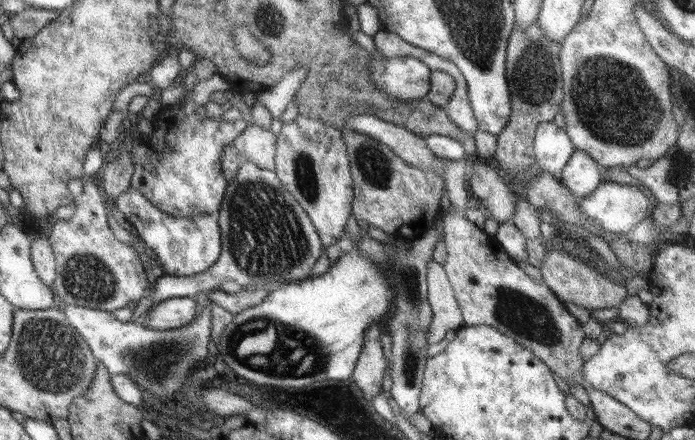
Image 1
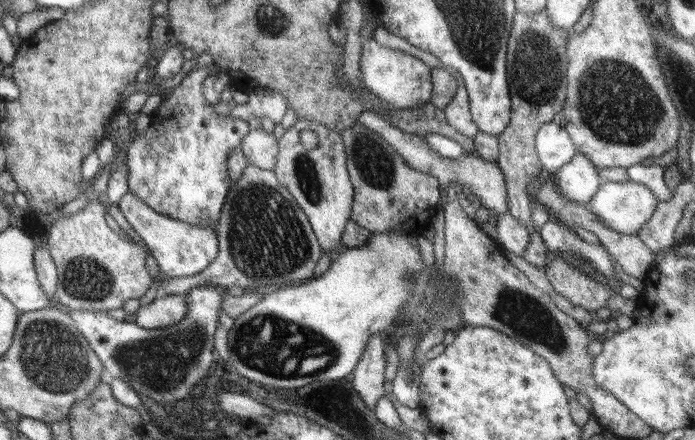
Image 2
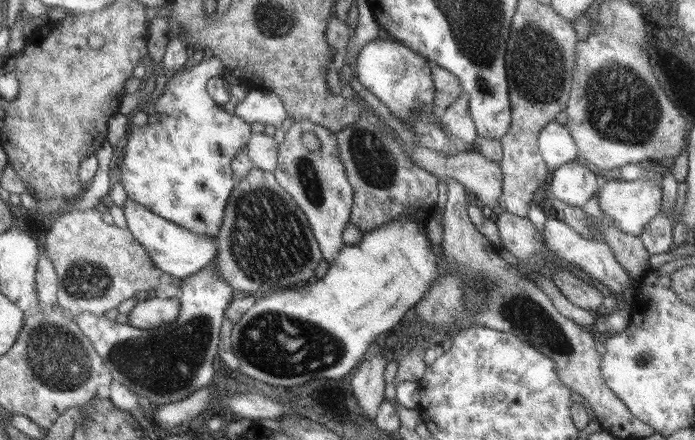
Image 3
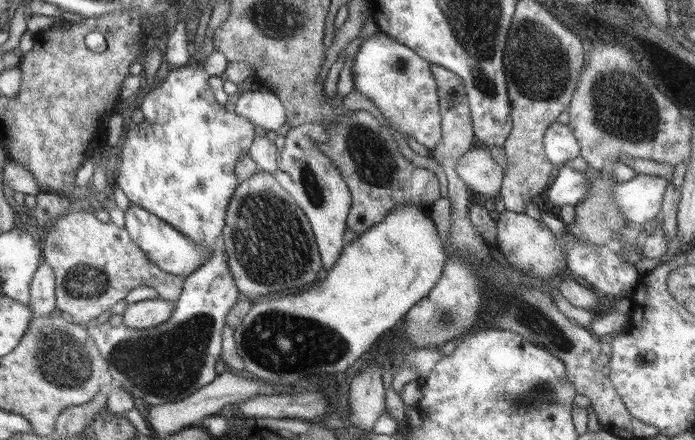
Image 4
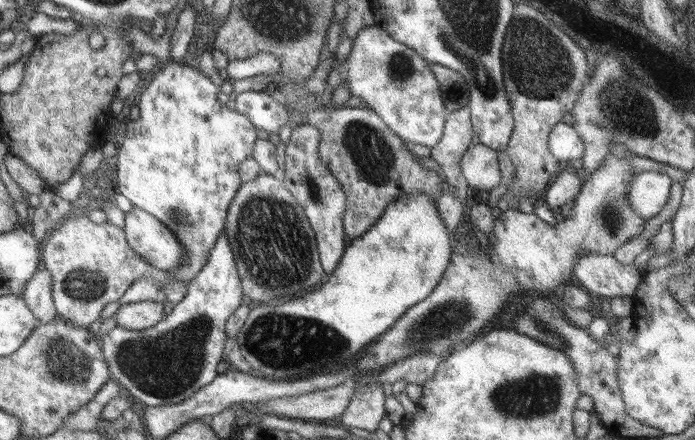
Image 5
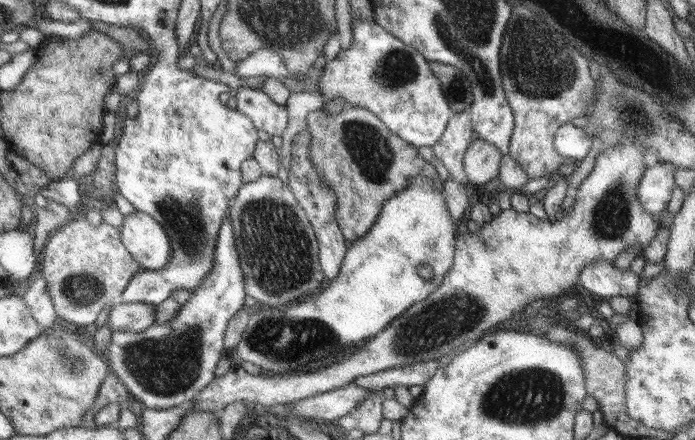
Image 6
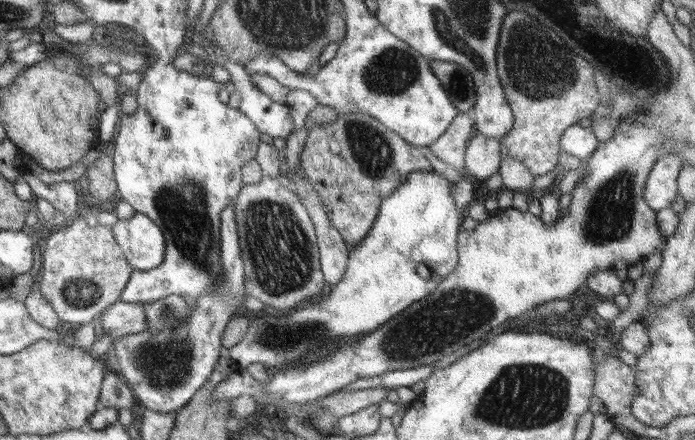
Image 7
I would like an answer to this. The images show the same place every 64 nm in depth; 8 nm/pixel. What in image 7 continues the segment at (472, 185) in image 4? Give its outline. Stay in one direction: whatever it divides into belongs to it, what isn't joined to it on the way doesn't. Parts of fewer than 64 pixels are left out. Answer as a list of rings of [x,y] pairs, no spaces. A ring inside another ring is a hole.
[[[476,133],[465,150],[465,170],[471,177],[488,180],[499,172],[500,143],[482,133]]]

